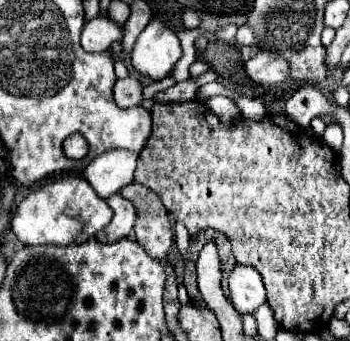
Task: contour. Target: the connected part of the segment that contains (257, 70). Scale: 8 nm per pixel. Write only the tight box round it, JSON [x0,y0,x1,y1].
[244,52,290,88]

